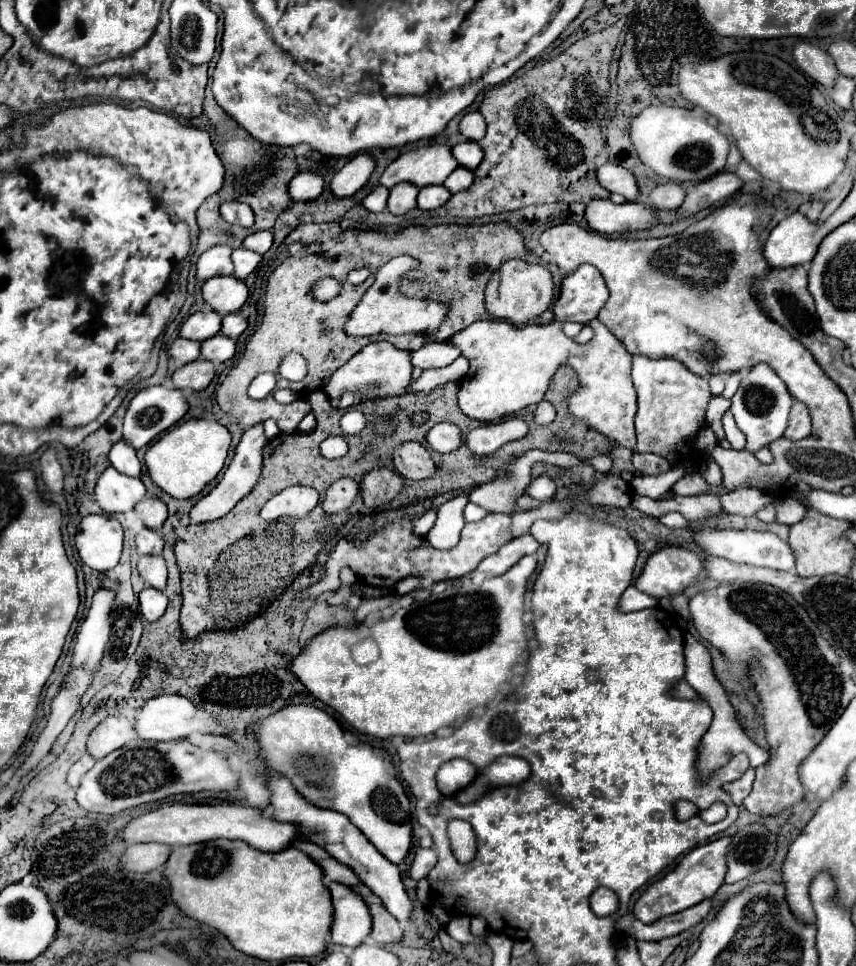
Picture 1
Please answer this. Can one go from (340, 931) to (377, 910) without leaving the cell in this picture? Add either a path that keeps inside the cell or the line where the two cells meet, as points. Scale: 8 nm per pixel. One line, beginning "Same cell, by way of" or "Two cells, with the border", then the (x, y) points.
Two cells, with the border (350, 887), (369, 907), (369, 914), (372, 918), (370, 934)

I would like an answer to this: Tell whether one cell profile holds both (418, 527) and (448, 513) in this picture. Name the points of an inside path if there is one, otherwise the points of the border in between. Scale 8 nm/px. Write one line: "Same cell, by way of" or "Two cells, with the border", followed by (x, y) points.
Two cells, with the border (426, 537), (426, 535), (429, 533), (429, 530), (433, 528), (435, 522), (437, 521), (436, 510)

